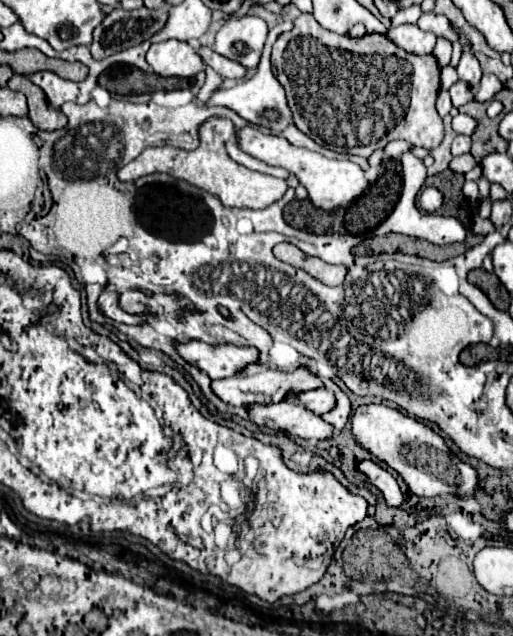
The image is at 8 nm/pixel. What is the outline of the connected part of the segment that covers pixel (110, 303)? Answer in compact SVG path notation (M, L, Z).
M104 291L100 295L100 301L98 301L102 313L114 321L120 321L120 323L128 323L128 325L144 325L152 315L150 313L128 313L120 307L120 293L116 291Z

